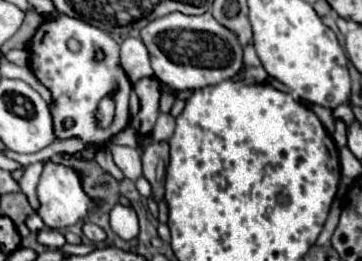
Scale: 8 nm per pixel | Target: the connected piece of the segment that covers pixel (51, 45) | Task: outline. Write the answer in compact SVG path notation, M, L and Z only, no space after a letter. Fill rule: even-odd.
M57 16L55 20L45 20L39 30L35 32L31 40L31 70L33 74L51 90L55 102L51 106L55 134L59 138L71 138L77 136L81 142L97 144L103 140L113 138L117 132L121 132L129 124L129 94L131 94L131 80L121 68L119 62L119 44L107 36L105 32L99 32L99 28L83 22L83 20L71 20L69 16ZM75 38L81 44L79 52L71 52L67 42ZM101 48L105 52L103 62L93 62L93 52ZM115 90L115 120L109 128L99 128L95 120L97 104L103 96ZM65 118L73 120L71 128L65 128Z

